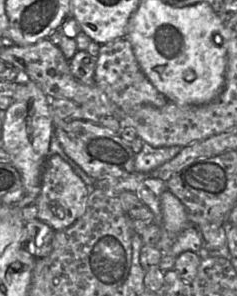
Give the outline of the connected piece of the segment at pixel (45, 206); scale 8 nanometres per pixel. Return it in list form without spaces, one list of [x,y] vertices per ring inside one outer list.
[[[49,154],[42,173],[41,190],[36,198],[37,218],[49,224],[55,231],[71,226],[84,212],[91,191],[71,166],[57,154]]]

